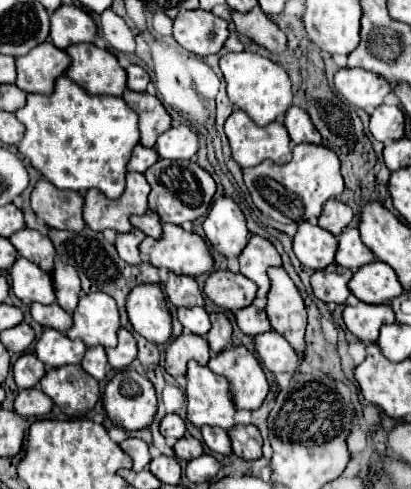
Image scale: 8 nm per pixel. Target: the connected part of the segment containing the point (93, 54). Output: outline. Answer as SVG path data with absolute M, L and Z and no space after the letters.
M78 43L66 49L72 63L66 75L92 95L122 95L126 89L126 71L108 49L92 43Z

